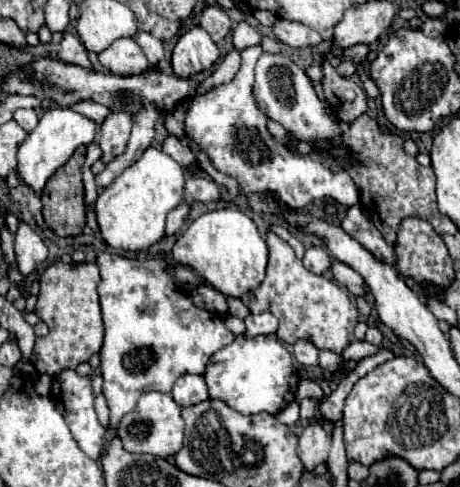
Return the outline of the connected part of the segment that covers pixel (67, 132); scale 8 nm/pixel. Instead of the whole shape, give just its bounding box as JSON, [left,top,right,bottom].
[17,106,97,194]

